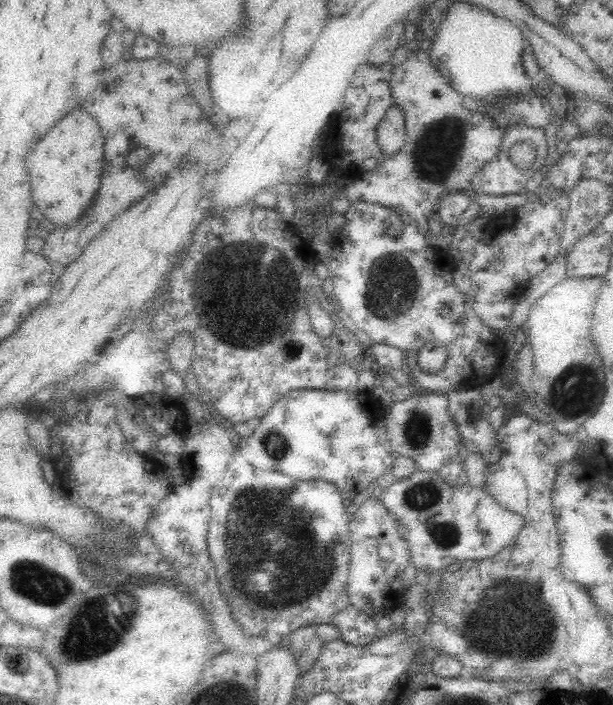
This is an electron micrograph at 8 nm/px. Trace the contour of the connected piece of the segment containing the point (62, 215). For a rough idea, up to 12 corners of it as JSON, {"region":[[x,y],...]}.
{"region":[[83,108],[34,144],[40,217],[69,226],[100,186],[104,138]]}

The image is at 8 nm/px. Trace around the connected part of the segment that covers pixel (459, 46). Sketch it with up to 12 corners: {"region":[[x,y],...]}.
{"region":[[454,2],[429,61],[460,95],[542,97],[507,20]]}

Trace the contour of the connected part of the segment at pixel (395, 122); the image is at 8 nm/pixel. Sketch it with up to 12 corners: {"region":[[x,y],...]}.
{"region":[[393,104],[379,121],[376,143],[386,158],[404,146],[404,111]]}

